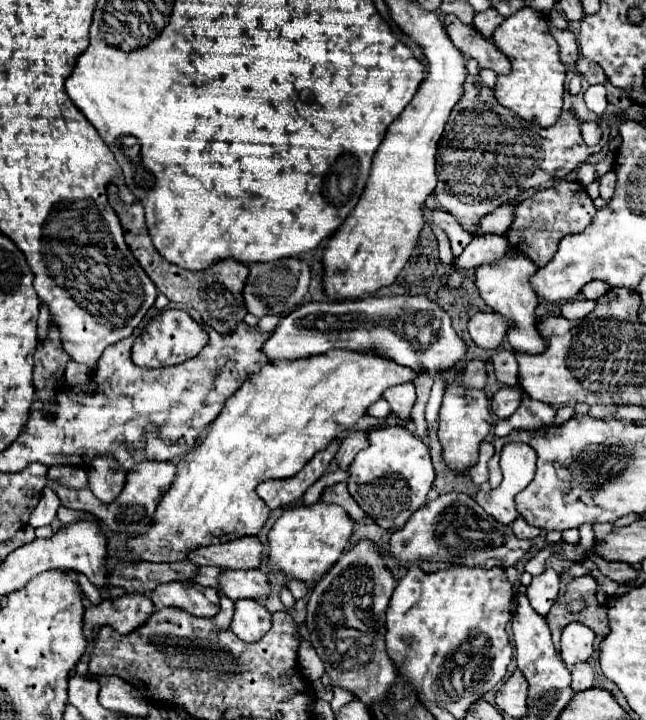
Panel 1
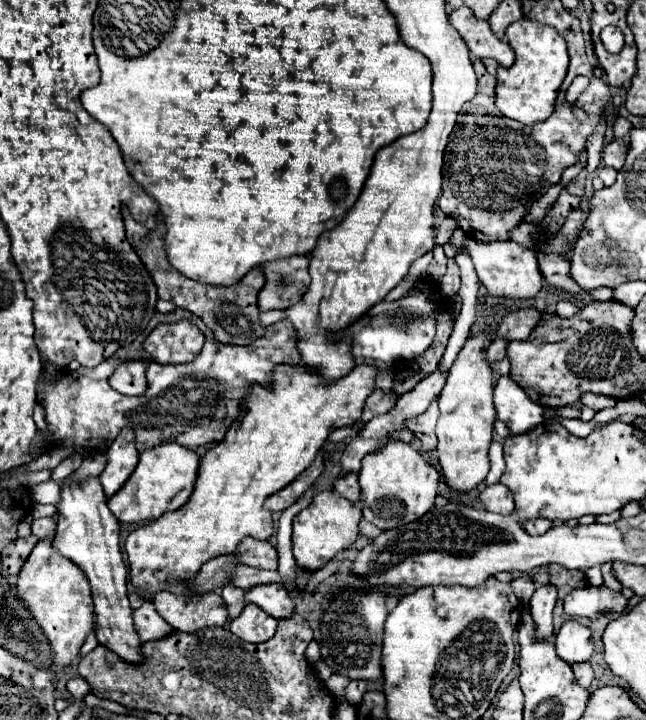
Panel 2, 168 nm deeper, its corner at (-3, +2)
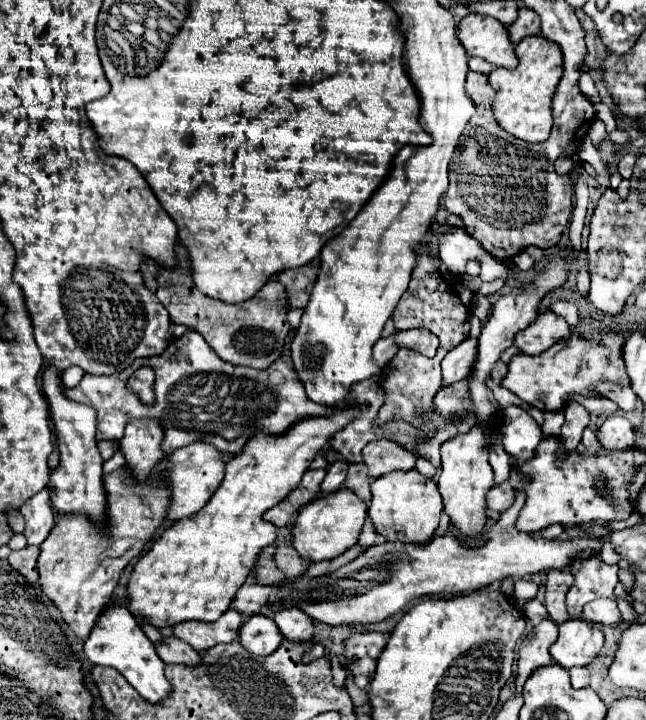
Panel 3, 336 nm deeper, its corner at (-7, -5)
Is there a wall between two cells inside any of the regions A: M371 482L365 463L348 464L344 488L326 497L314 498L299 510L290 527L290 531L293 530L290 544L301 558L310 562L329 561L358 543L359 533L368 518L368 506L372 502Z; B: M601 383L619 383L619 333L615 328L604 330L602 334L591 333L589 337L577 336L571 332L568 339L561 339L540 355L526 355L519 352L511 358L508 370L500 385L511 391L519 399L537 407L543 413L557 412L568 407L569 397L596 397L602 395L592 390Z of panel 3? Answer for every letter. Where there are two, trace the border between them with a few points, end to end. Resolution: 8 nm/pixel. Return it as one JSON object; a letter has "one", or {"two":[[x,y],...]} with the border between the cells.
{"A":{"two":[[344,488],[352,490],[367,506]]},"B":"one"}

